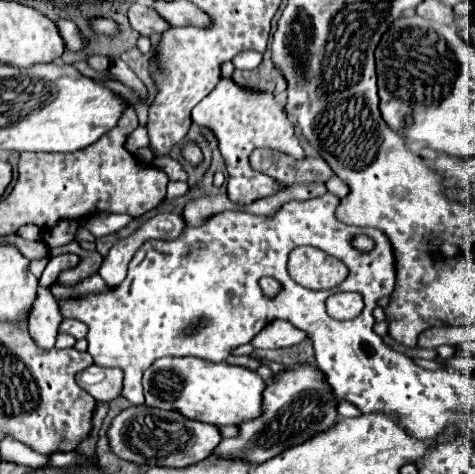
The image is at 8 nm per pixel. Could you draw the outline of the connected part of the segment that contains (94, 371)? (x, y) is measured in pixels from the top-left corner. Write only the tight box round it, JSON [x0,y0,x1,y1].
[78,366,122,402]

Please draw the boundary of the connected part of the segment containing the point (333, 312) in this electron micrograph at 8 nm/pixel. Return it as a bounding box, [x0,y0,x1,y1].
[326,292,362,320]

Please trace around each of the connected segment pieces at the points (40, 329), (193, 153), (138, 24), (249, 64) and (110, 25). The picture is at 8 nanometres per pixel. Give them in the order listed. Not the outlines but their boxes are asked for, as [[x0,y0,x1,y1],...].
[[30,286,64,348],[182,142,202,164],[128,4,170,36],[232,50,262,70],[92,18,118,34]]

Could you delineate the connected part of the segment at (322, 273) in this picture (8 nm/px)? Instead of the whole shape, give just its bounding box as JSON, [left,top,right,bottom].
[288,248,348,290]

